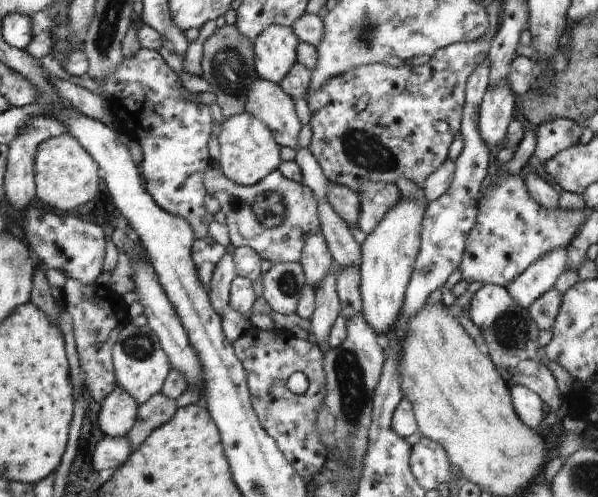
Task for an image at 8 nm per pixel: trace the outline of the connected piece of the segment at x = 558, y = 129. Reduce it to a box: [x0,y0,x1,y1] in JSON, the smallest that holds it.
[535,117,582,163]

